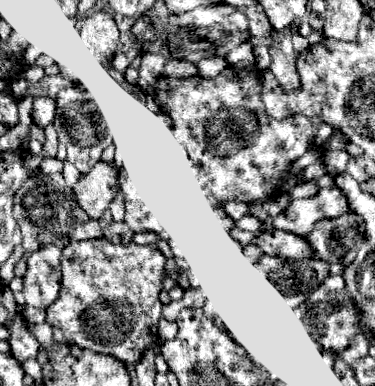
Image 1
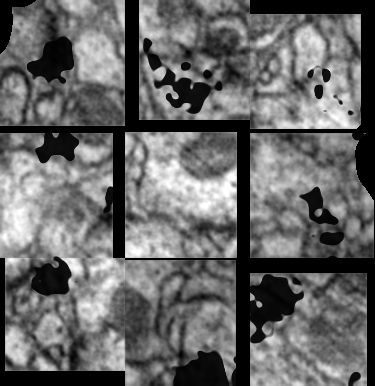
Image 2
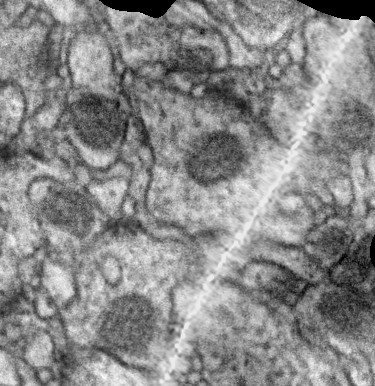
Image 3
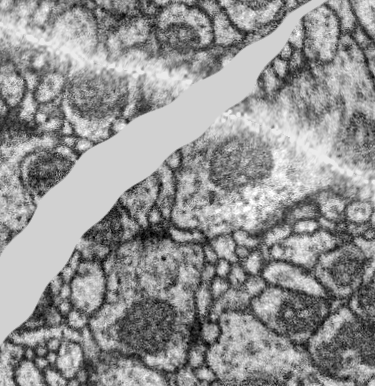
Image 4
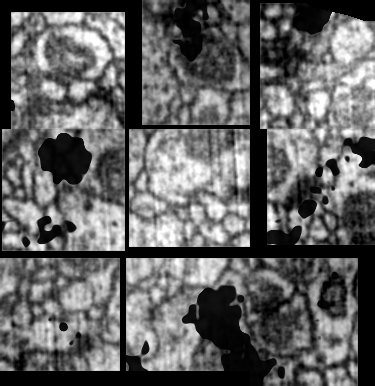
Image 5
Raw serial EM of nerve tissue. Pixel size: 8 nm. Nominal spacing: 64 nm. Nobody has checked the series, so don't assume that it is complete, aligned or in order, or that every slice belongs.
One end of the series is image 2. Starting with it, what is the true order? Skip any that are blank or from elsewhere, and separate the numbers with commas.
2, 3, 4, 1, 5

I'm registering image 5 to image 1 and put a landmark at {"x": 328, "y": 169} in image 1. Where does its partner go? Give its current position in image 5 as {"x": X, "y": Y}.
{"x": 44, "y": 303}

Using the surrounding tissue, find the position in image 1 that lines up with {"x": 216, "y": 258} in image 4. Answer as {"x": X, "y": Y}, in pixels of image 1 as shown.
{"x": 178, "y": 261}

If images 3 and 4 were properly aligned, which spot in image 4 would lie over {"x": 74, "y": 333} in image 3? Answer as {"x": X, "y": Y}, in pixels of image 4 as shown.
{"x": 102, "y": 341}

